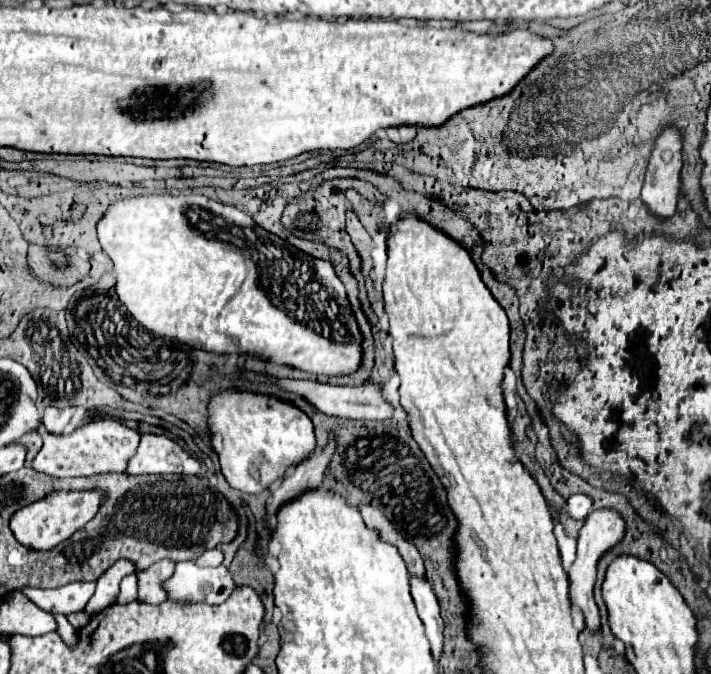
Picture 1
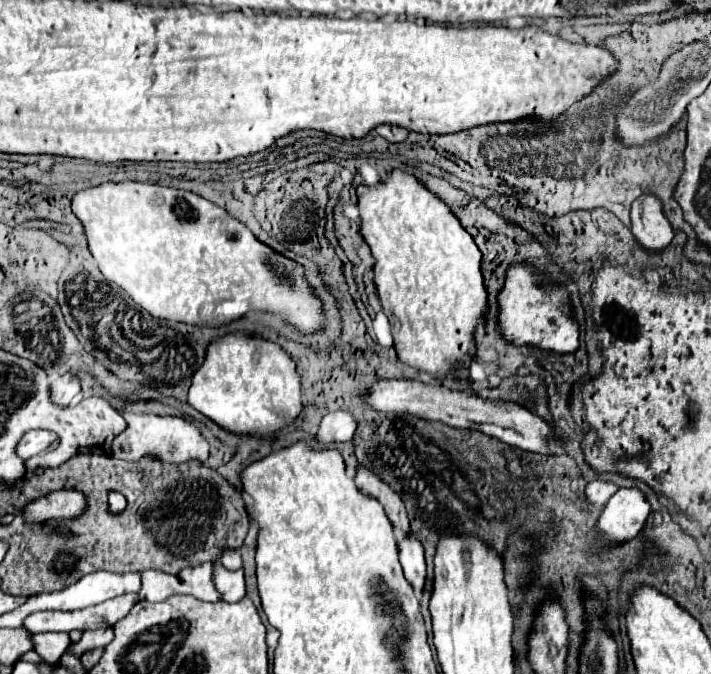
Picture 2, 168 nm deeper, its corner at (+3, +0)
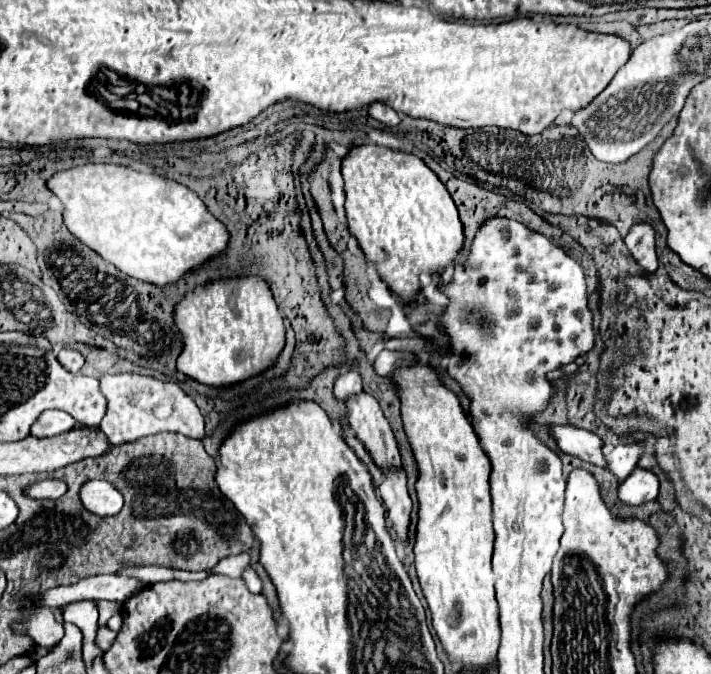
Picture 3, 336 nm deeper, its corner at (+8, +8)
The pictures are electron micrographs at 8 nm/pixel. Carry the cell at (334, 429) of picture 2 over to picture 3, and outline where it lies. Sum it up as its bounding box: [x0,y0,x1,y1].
[334,370,362,402]

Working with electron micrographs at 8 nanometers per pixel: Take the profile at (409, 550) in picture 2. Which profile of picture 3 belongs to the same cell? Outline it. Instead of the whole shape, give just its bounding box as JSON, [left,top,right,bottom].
[378,470,412,546]

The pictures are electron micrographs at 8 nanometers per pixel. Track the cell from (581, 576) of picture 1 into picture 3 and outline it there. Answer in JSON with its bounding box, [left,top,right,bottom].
[618,468,660,504]

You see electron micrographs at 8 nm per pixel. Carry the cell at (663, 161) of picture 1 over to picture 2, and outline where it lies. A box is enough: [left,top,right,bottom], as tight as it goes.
[631,194,673,250]

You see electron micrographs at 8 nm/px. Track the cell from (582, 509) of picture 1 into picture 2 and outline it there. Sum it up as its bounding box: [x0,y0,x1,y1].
[585,482,617,508]

